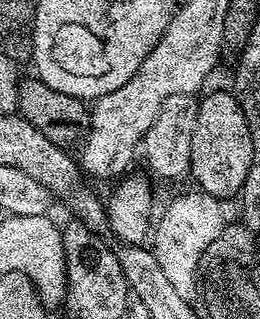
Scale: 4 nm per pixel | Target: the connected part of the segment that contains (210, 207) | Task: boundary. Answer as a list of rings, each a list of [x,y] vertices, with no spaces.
[[[200,189],[192,190],[186,195],[175,196],[166,205],[165,212],[162,215],[160,212],[155,223],[155,234],[151,239],[151,248],[158,257],[164,276],[171,281],[176,292],[188,301],[198,294],[199,268],[207,245],[211,245],[211,241],[215,241],[215,237],[219,237],[219,233],[227,225],[225,211],[221,208],[224,207],[222,200]]]

